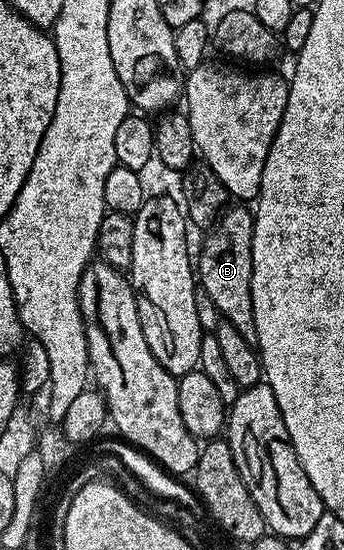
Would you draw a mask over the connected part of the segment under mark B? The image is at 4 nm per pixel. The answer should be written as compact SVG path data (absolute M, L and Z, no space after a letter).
M235 204L224 209L217 221L210 227L207 239L203 242L203 251L197 254L197 282L202 290L209 292L209 300L217 304L222 321L233 324L245 340L258 343L257 328L253 320L253 228L255 216L246 205Z

